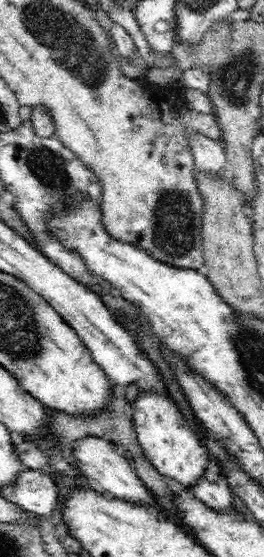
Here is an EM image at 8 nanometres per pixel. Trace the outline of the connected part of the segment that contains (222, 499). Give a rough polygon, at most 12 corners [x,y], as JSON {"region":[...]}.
{"region":[[215,466],[190,491],[207,507],[228,511],[229,482]]}

